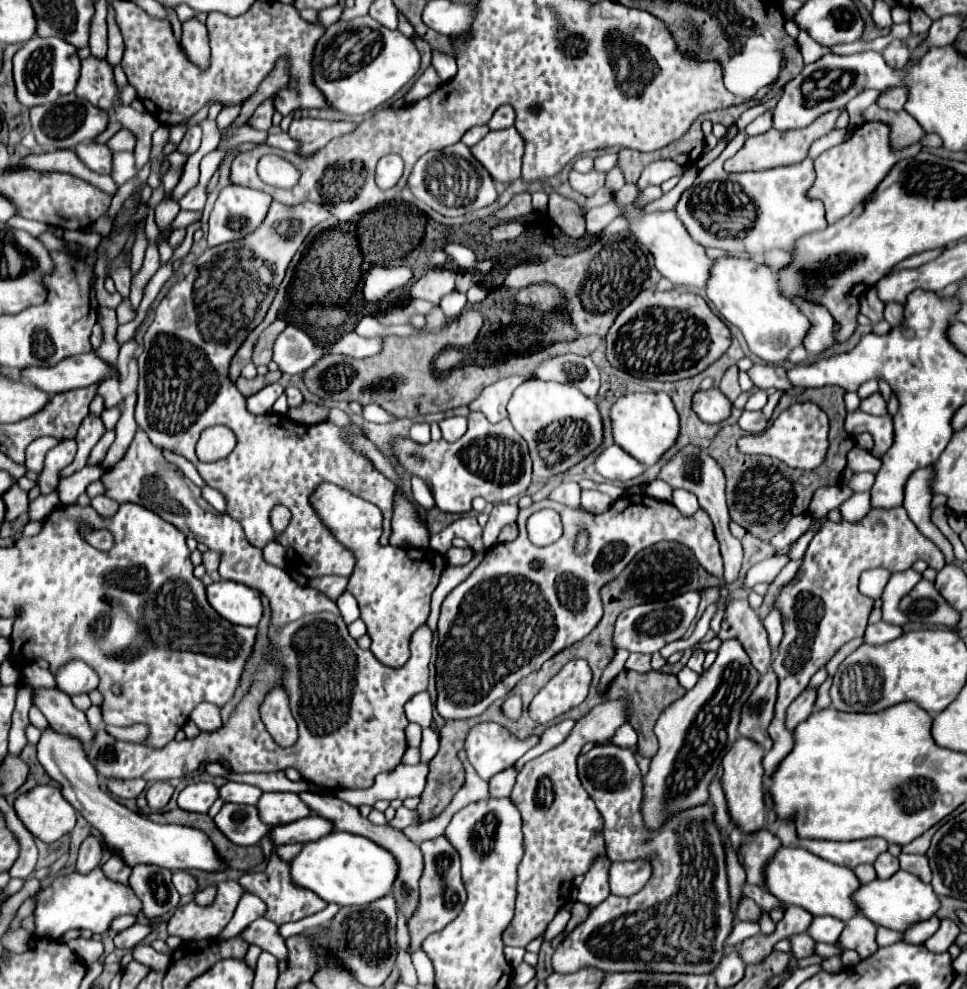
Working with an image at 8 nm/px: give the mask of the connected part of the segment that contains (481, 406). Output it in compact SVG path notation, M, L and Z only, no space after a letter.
M509 377L509 379L501 379L493 385L489 385L471 405L471 411L481 411L491 423L497 423L501 419L507 417L507 401L513 393L515 387L519 387L523 383L523 377Z

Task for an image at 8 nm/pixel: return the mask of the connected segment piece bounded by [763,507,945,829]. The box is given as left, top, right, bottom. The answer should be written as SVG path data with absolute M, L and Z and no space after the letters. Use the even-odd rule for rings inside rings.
M871 507L869 515L863 521L825 521L819 533L811 539L803 563L799 567L799 575L783 587L783 595L775 599L777 611L783 615L783 641L779 645L779 655L773 659L771 669L779 679L779 693L775 703L775 717L769 725L769 735L773 739L771 751L763 757L763 791L767 805L767 829L773 829L777 823L777 815L773 809L773 799L769 793L771 775L777 771L781 759L791 753L793 737L785 729L785 711L795 697L807 687L809 679L825 667L831 657L851 639L863 637L867 627L867 617L873 607L873 599L859 593L857 583L859 575L867 569L883 567L889 571L905 571L917 559L923 559L931 569L939 571L945 565L943 553L935 543L931 543L923 533L911 523L907 511L903 507L893 507L891 511ZM799 581L799 587L795 587Z

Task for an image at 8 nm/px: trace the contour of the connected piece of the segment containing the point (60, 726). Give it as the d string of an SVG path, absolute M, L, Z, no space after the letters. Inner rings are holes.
M35 687L33 705L45 715L55 731L75 735L83 741L83 745L89 745L89 741L93 739L95 731L89 727L85 713L79 711L71 703L71 697L59 687Z

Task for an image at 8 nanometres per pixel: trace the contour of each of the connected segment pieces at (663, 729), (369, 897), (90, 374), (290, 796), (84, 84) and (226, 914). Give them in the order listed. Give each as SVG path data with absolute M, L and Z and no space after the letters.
M729 639L723 641L715 663L701 675L699 683L681 699L671 703L671 707L663 709L655 725L659 751L651 759L651 771L643 777L643 815L647 827L661 827L675 811L707 803L709 785L721 765L721 759L739 737L737 725L741 705L749 699L757 681L759 673L753 669L741 643L737 639Z
M333 831L325 839L307 843L291 861L291 877L299 887L311 889L327 903L337 903L341 907L369 905L391 895L391 883L395 883L397 873L399 865L385 847L379 847L367 837L345 831Z
M95 353L67 357L55 367L29 367L21 375L47 393L63 393L119 377L117 367L105 363Z
M263 793L257 803L261 819L269 825L285 825L309 817L313 811L299 799L297 793Z
M87 57L83 59L81 67L81 77L77 83L75 93L99 109L109 109L113 105L115 97L115 81L113 81L113 69L107 61L101 61L97 57Z
M235 881L219 883L219 893L211 905L199 907L191 901L175 909L167 923L169 935L177 935L183 941L215 939L231 921L243 893L245 889Z

